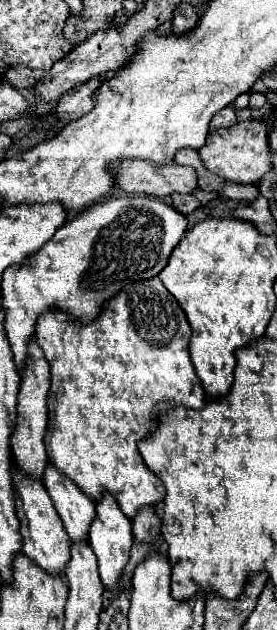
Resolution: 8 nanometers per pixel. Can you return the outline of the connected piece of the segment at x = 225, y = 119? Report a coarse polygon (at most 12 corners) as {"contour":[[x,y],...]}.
{"contour":[[226,106],[212,118],[210,130],[236,124],[234,108]]}

